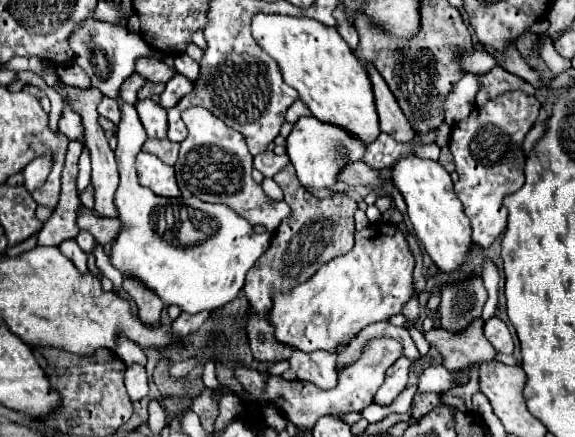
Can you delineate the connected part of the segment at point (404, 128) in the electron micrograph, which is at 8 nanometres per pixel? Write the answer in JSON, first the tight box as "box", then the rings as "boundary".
{"box":[367,64,415,142],"boundary":[[[367,64],[367,72],[369,72],[369,78],[373,82],[373,92],[375,92],[381,130],[385,134],[393,136],[397,142],[411,142],[415,138],[415,130],[413,130],[411,122],[407,120],[407,116],[401,112],[393,92],[385,84],[383,76],[377,70],[369,68],[369,64]]]}

